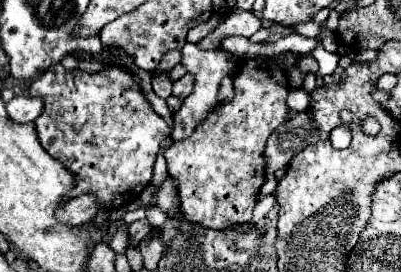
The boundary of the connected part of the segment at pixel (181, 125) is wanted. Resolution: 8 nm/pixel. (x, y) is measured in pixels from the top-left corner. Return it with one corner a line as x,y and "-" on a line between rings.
186,43
180,53
182,53
182,61
180,63
184,65
184,69
188,73
194,75
194,91
190,93
188,99
184,99
180,111
174,113
174,131
172,131
172,139
174,141
186,139
216,109
216,105
218,105
216,95
218,95
220,79
226,77
226,75
232,75
236,71
236,61
224,49
220,49
220,51
204,51
198,45
194,45
194,43

